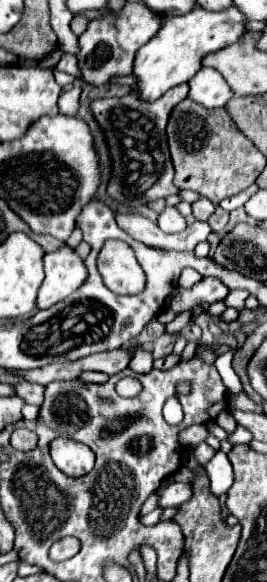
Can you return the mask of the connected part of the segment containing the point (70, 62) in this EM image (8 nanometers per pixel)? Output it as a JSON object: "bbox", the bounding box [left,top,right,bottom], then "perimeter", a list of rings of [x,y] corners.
{"bbox":[56,53,80,79],"perimeter":[[[64,53],[56,65],[56,69],[72,74],[75,78],[80,79],[79,61],[72,54]]]}

